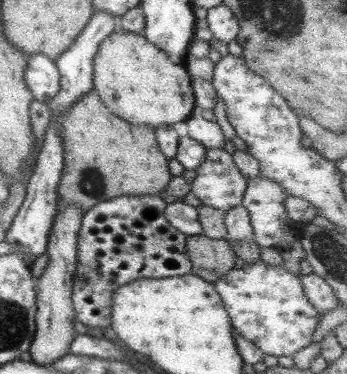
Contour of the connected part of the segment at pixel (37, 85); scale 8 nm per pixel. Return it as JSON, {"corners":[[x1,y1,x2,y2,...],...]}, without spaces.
{"corners":[[43,53,29,55,23,71,23,81,32,99,46,104,59,91,59,72,57,66]]}

